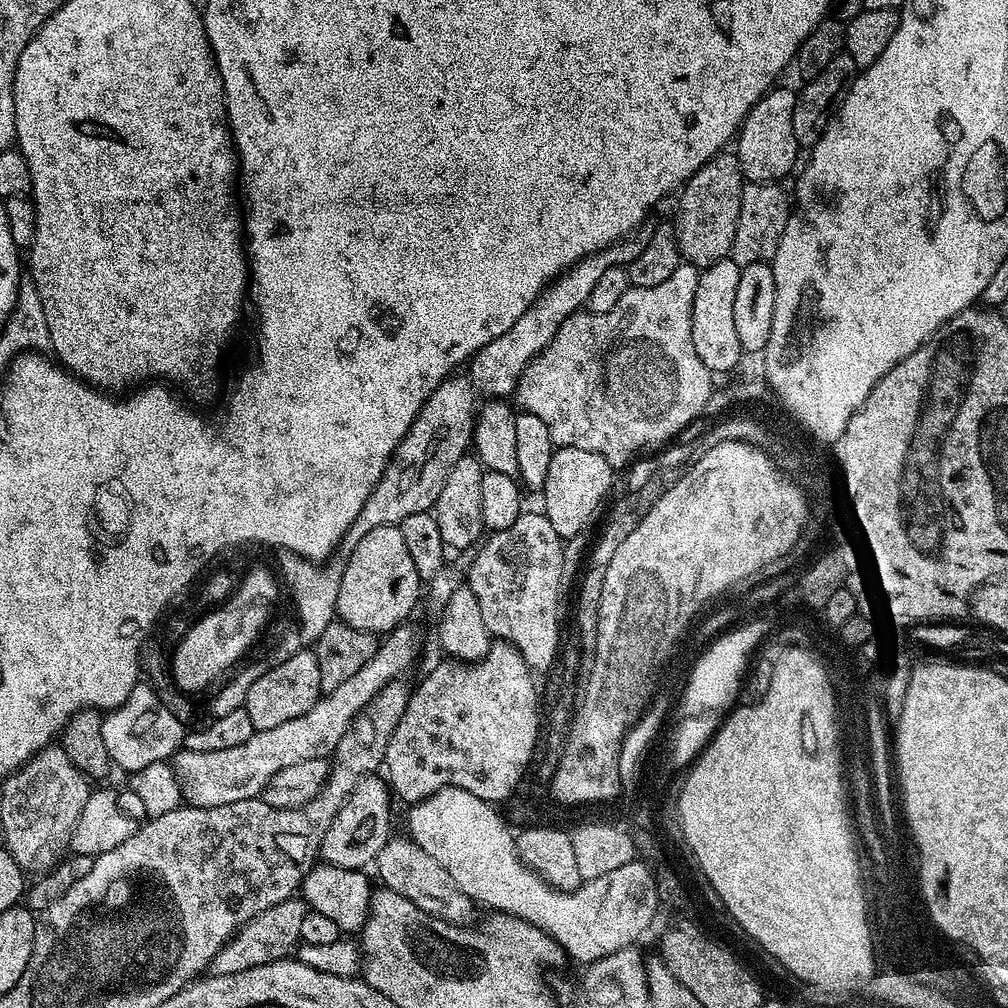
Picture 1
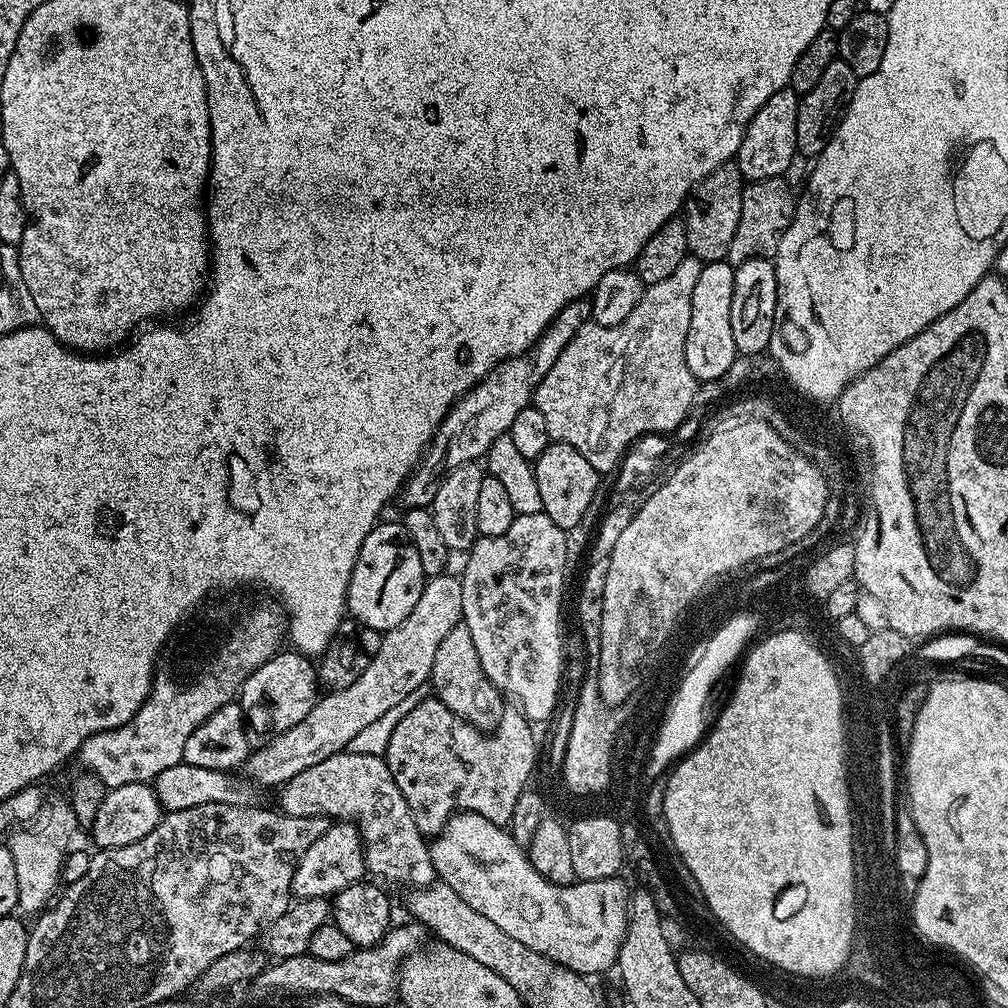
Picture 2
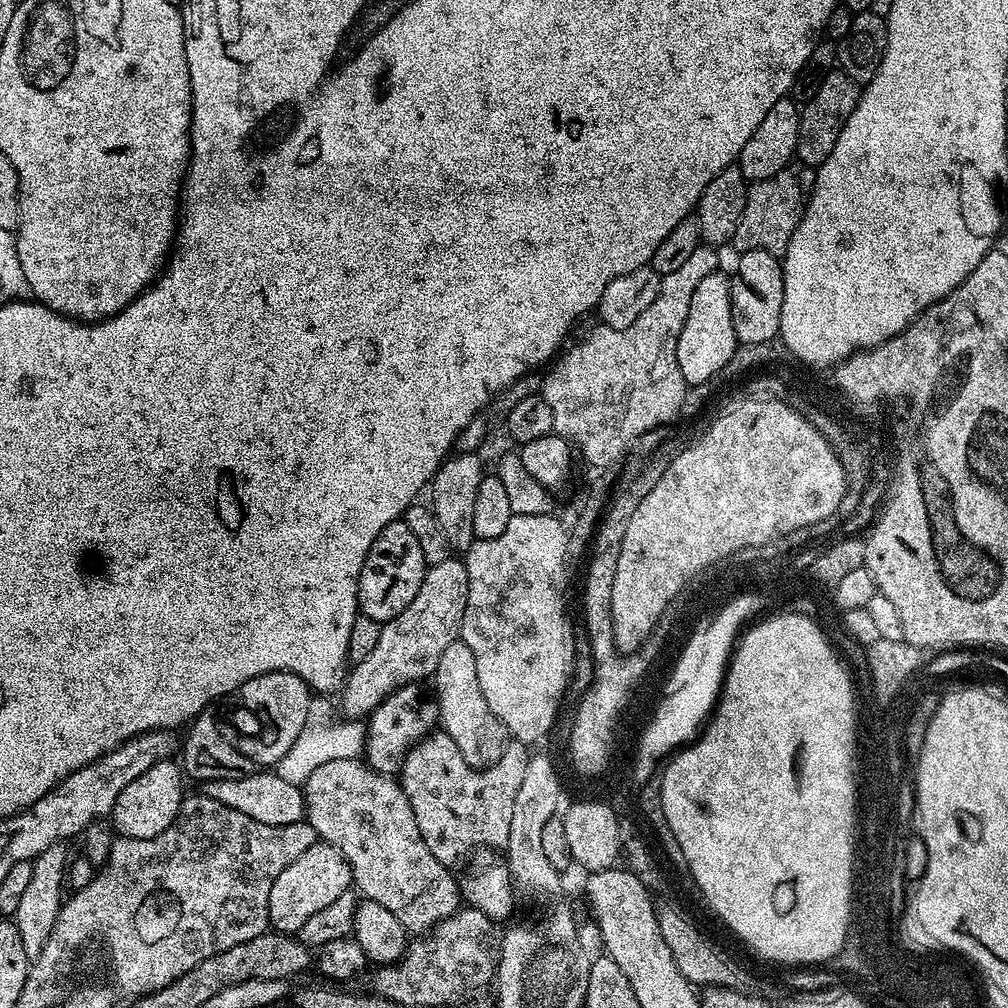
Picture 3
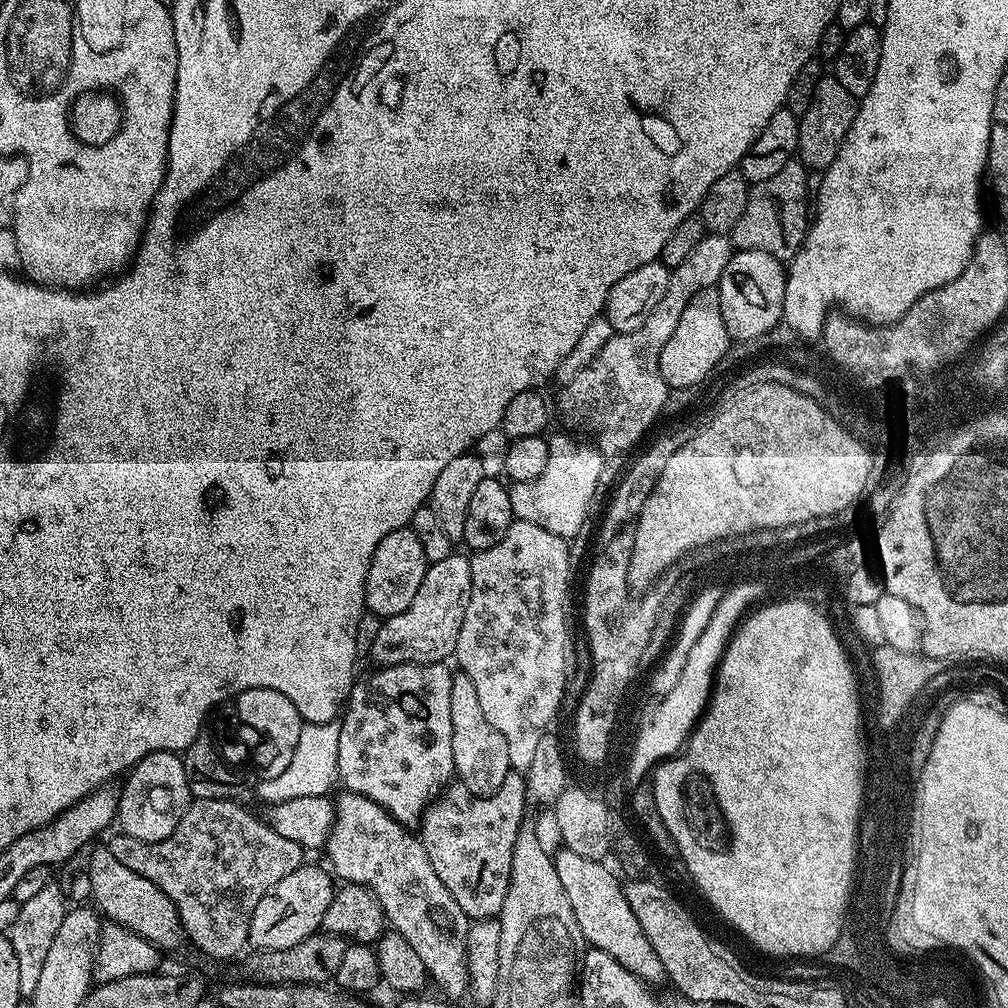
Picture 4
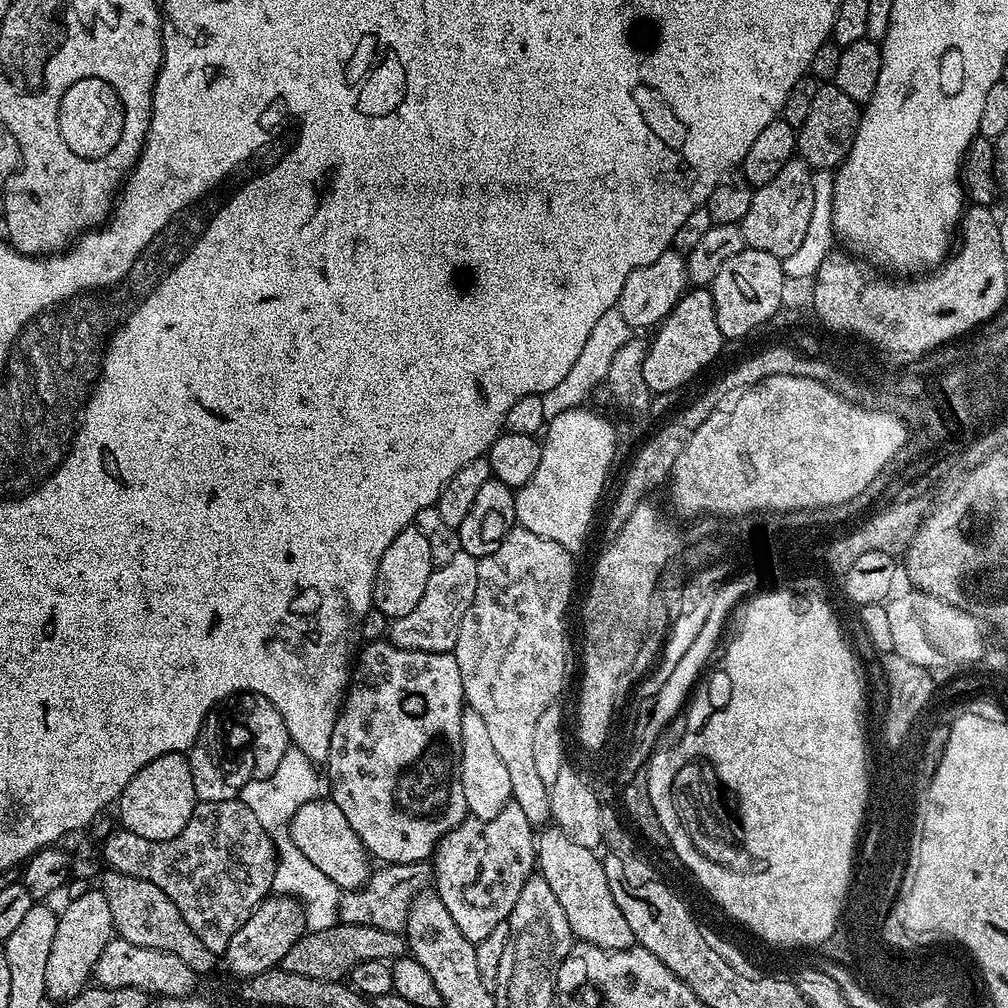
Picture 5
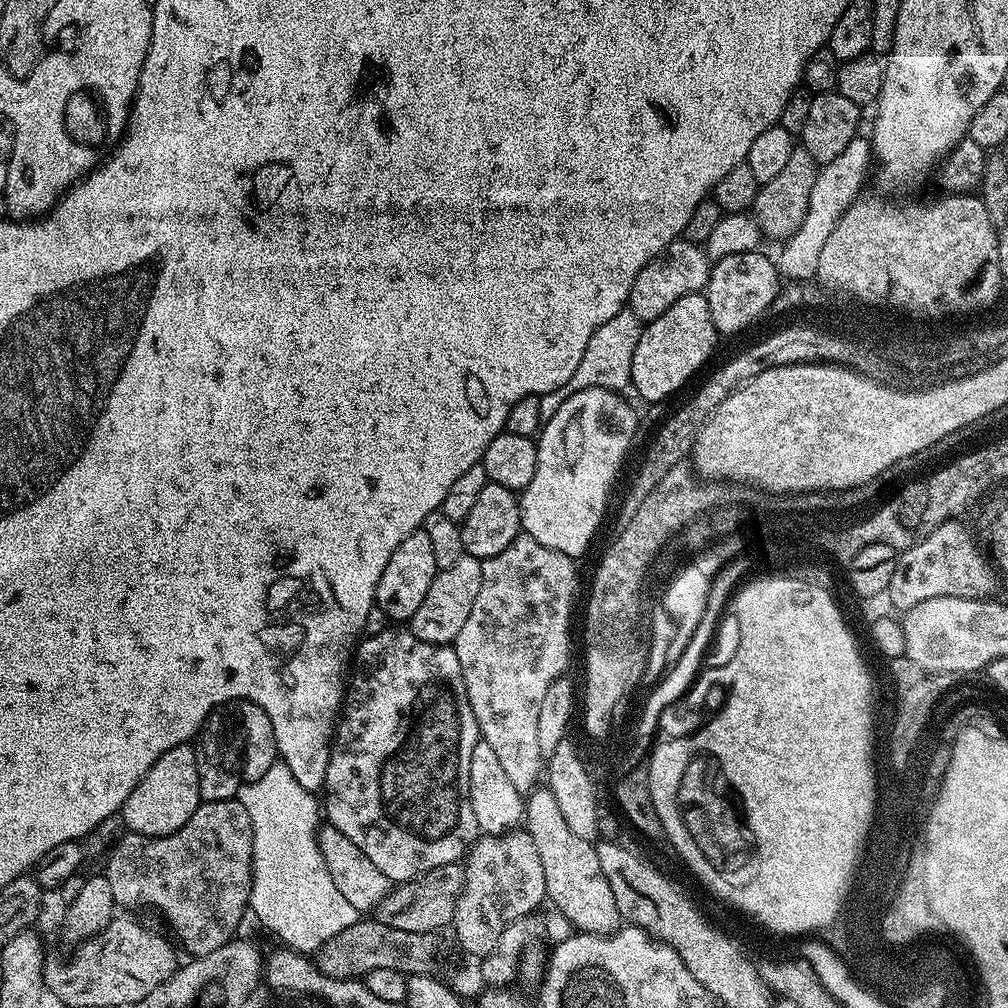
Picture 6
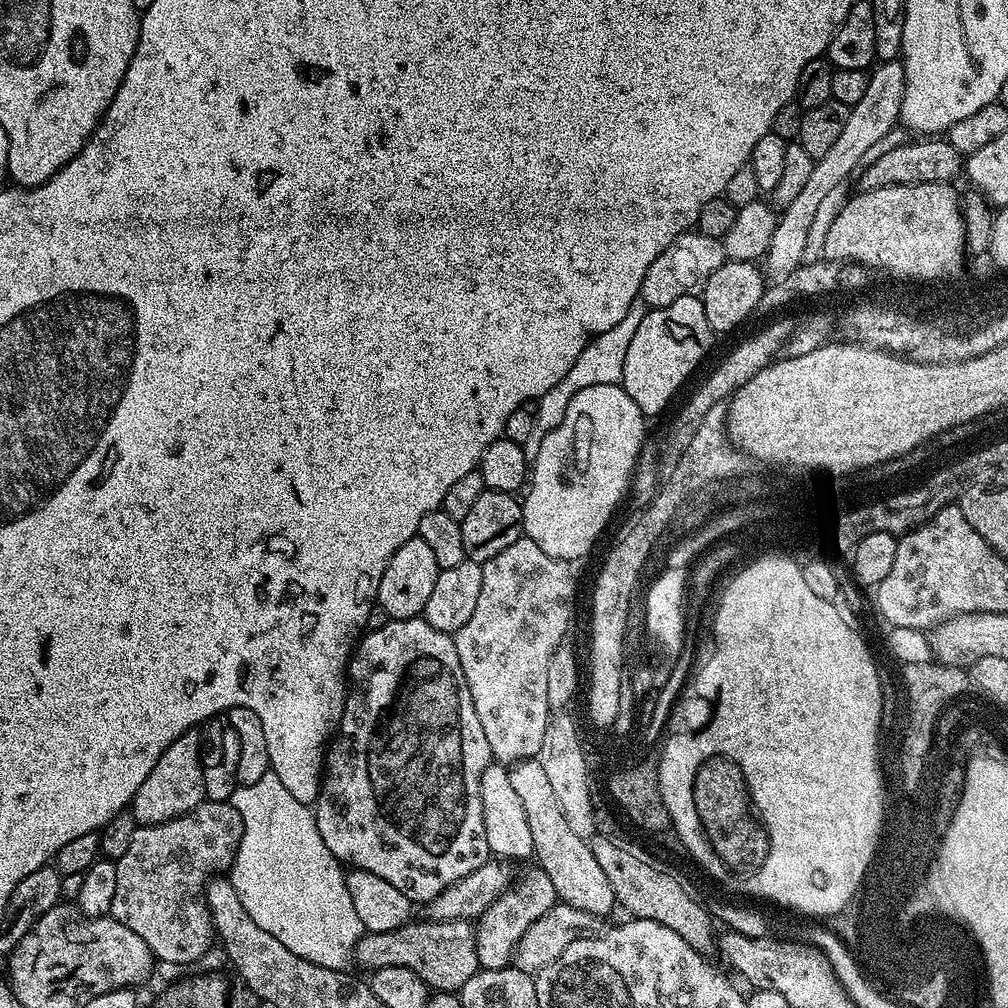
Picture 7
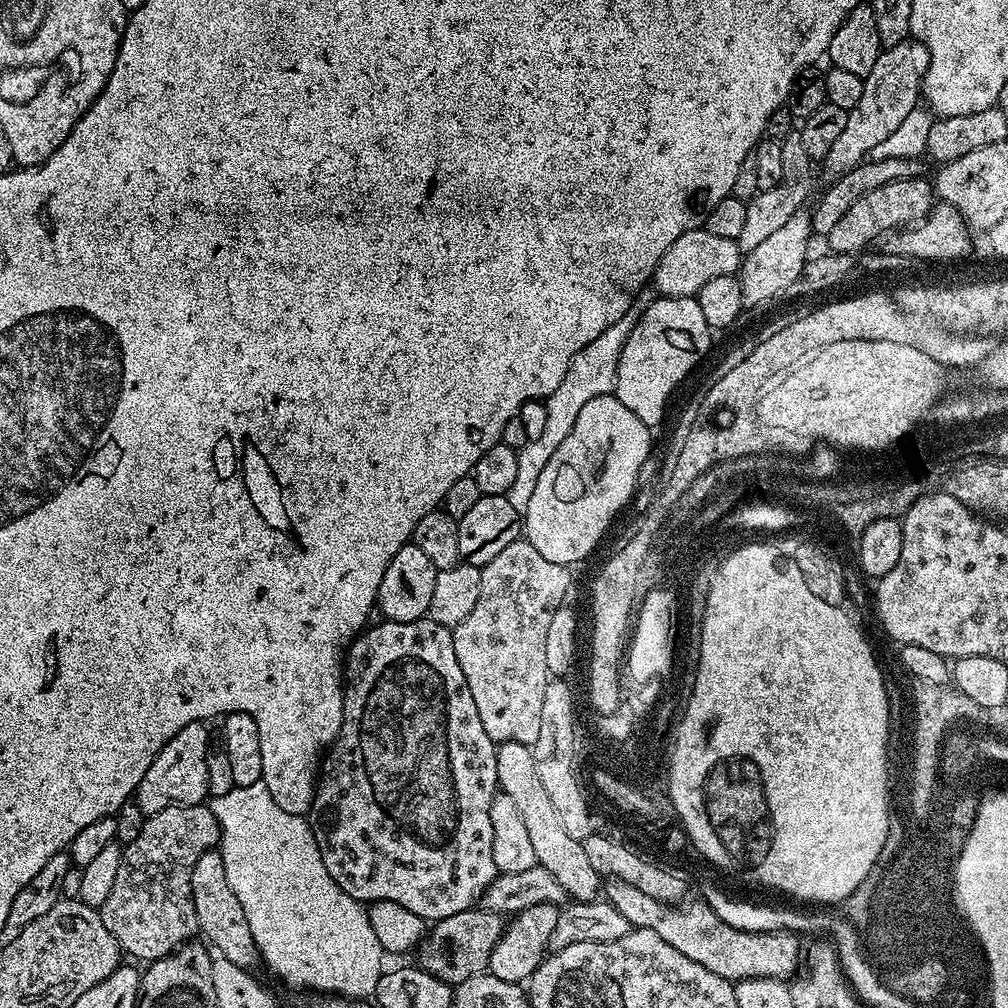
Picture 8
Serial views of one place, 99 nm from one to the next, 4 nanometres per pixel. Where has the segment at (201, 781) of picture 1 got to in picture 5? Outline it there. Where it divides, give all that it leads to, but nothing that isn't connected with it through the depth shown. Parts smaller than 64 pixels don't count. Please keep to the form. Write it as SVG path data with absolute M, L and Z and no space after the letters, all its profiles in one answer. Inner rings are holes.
M460 551L458 554L454 554L454 559L451 562L446 562L446 566L433 567L430 582L426 582L426 591L423 592L418 606L414 606L414 610L410 610L410 614L391 621L386 633L387 639L391 643L397 644L399 648L406 650L452 652L458 642L458 630L462 626L462 614L466 614L466 610L470 610L470 602L474 602L474 590L478 586L476 561L477 557Z

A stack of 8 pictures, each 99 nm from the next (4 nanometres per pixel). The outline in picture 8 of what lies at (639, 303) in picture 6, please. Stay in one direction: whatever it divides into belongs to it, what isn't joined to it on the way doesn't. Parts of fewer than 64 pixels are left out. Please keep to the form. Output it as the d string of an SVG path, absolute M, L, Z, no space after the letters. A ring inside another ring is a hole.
M696 228L692 232L684 232L656 267L654 287L661 297L682 298L683 296L699 297L702 286L713 278L736 276L740 271L742 253L739 243L730 238L718 238L718 234L710 234L704 228Z

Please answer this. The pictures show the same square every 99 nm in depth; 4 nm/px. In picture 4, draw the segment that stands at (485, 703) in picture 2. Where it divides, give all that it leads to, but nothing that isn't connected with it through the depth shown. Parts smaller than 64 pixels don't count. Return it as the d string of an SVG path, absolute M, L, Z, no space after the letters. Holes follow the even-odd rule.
M463 674L452 677L450 686L450 726L452 727L452 745L454 746L455 775L459 783L464 784L476 796L494 794L506 782L508 773L513 771L510 754L506 750L506 738L498 734L486 722L482 706L478 703L478 694L474 691L474 682Z

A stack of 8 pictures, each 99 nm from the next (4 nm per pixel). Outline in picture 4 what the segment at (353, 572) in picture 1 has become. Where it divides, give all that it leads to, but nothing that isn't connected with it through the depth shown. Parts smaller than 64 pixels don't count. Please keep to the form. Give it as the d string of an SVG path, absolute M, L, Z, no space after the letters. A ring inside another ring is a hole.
M411 527L399 528L386 534L386 538L378 542L378 550L374 550L374 558L366 574L364 602L367 611L381 618L402 614L402 610L414 602L414 594L418 594L418 586L422 586L422 578L428 566L426 554L422 554L422 542L418 542Z

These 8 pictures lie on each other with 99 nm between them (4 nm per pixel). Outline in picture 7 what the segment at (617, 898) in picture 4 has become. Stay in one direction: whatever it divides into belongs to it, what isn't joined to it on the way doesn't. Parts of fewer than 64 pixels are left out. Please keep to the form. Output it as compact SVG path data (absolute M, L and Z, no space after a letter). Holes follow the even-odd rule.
M539 759L519 761L508 768L510 783L519 795L526 810L527 825L533 835L534 860L544 871L546 878L554 882L556 899L561 904L574 906L574 910L586 910L586 914L607 917L611 908L617 907L616 891L606 879L606 873L592 853L591 843L570 830L565 815L554 795L552 783L543 772Z

